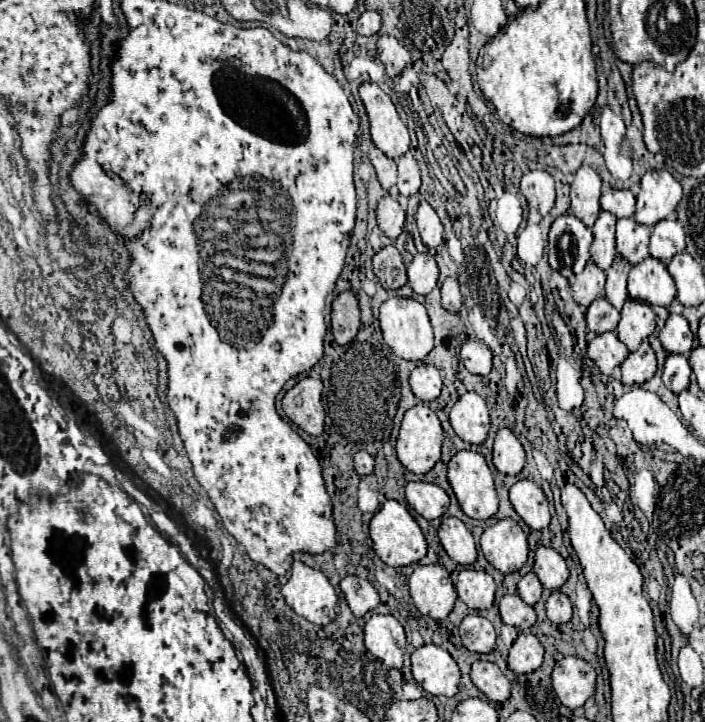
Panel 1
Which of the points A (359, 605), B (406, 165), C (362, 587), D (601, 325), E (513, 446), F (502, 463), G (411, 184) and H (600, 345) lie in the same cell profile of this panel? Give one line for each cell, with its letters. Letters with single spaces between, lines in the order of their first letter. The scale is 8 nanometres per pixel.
A C
B G
D
E F
H

